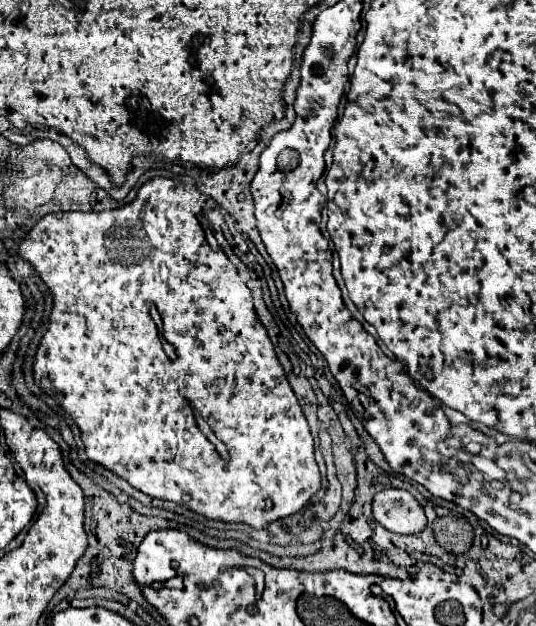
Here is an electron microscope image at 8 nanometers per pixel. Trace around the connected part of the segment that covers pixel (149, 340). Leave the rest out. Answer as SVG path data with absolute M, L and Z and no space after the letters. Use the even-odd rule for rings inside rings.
M155 177L147 181L141 189L139 195L133 203L123 205L113 211L103 211L103 213L83 213L83 211L67 211L67 213L49 213L45 215L29 233L29 239L25 237L21 241L19 255L27 259L35 271L41 275L41 279L47 283L47 287L53 293L53 313L51 313L51 323L41 339L39 351L35 355L35 377L49 377L55 389L63 393L61 407L71 413L73 421L81 429L81 439L85 443L87 457L95 463L101 463L109 471L117 473L123 477L129 485L135 489L157 497L157 499L167 499L175 501L179 505L185 505L187 509L205 515L207 519L221 519L229 523L247 523L255 529L265 529L271 521L287 517L291 513L297 513L311 495L317 493L321 485L321 473L317 469L315 457L313 457L313 437L309 433L307 419L299 407L299 401L287 383L287 377L283 373L281 363L275 357L273 345L265 333L265 327L255 315L253 303L251 303L251 291L247 289L245 281L241 279L237 271L237 261L231 261L231 257L225 253L225 243L215 245L207 239L207 205L205 199L201 197L199 189L195 187L195 181L191 177L185 179L165 179L165 177ZM149 303L153 303L163 319L163 329L165 329L165 339L171 343L175 349L175 361L167 359L163 345L159 343L159 333L157 327L149 315ZM195 417L203 417L215 437L227 447L229 459L223 459L215 445L201 433Z

